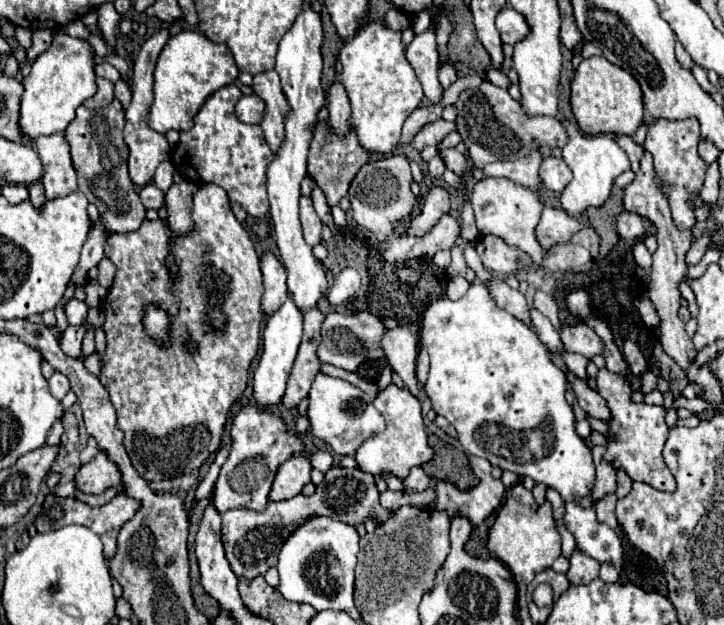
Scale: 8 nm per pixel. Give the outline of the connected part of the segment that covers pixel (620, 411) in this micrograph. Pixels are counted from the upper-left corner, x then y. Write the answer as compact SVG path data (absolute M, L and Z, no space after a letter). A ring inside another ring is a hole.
M602 368L598 374L598 394L606 400L610 412L612 412L612 420L608 422L608 426L612 428L612 432L616 436L616 440L608 440L608 450L606 450L604 458L614 468L624 468L628 472L628 476L636 482L650 484L656 490L666 490L666 492L676 490L676 480L662 460L662 448L668 438L668 426L664 422L666 410L662 406L648 406L642 402L634 404L630 400L632 390L630 390L628 382L622 376L608 372L606 368Z

